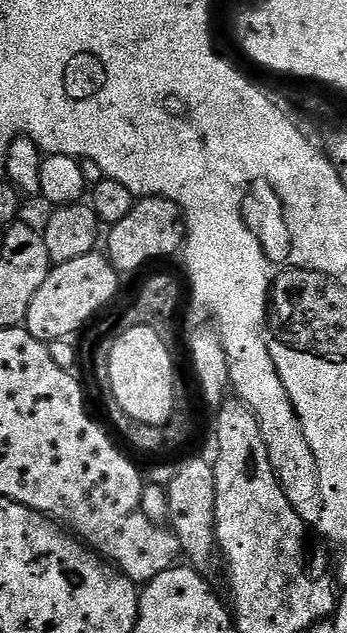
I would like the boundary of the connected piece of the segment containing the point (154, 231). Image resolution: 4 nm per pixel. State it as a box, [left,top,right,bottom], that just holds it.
[104,197,184,274]

